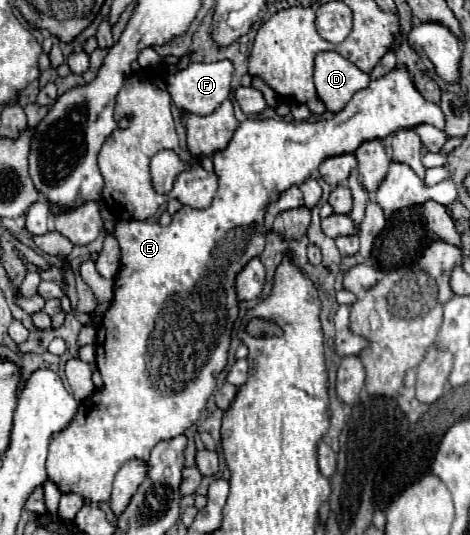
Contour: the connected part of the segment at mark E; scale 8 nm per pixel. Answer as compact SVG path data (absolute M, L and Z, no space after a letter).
M400 67L382 79L370 81L370 85L364 91L358 91L342 111L316 123L248 117L238 125L228 147L212 155L220 185L208 209L192 209L184 205L166 227L148 221L118 221L114 225L114 237L120 243L120 269L114 277L112 305L106 309L102 323L98 325L98 337L94 343L102 387L94 389L78 405L76 417L62 431L52 435L46 461L48 479L56 483L62 493L78 493L92 503L108 501L112 481L124 463L132 459L146 463L150 449L158 441L182 435L194 425L200 419L208 397L214 393L216 377L228 363L232 327L238 319L234 281L248 261L264 251L264 237L268 233L264 227L266 207L292 185L300 187L316 175L324 159L354 153L366 139L382 139L420 123L430 123L442 129L444 113L438 105L426 101L418 93L408 69Z

